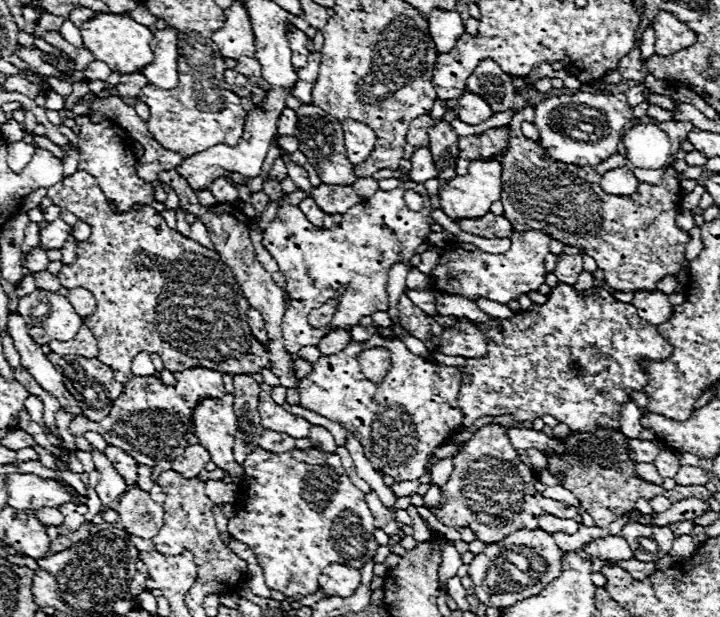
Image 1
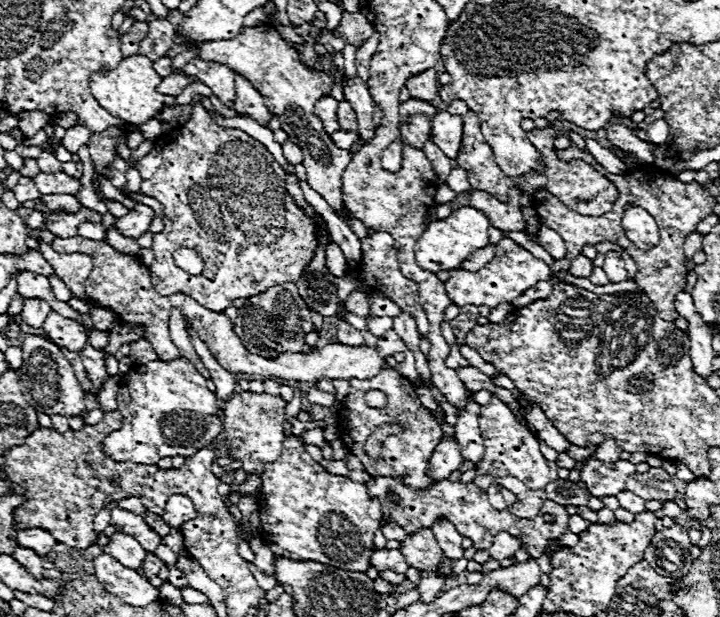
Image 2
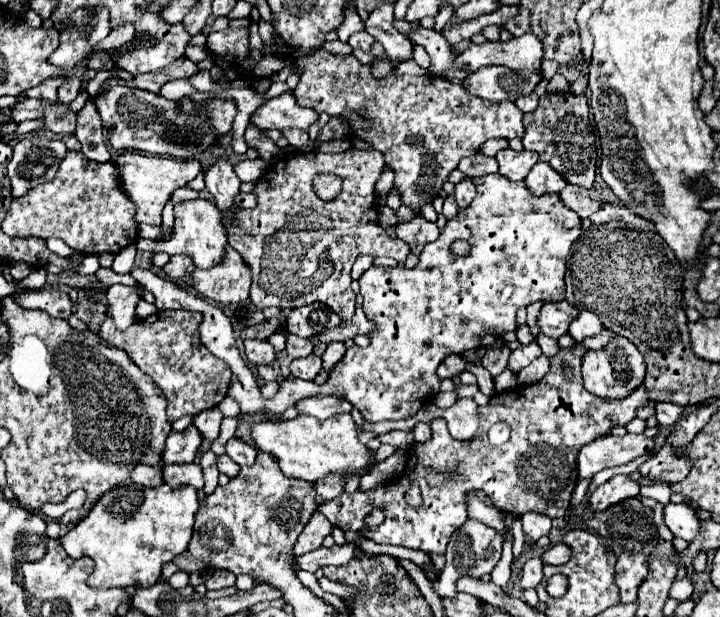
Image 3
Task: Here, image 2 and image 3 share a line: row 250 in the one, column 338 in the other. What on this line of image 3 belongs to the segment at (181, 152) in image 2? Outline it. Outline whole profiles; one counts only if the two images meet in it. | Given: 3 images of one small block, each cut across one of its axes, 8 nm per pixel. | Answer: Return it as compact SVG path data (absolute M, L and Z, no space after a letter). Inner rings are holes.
M350 148L342 154L324 154L318 150L290 154L280 158L258 182L254 194L258 206L254 210L238 210L236 220L230 222L224 216L224 226L228 230L228 244L244 258L252 270L250 300L258 308L276 306L282 310L294 310L308 306L312 302L322 302L332 308L342 320L350 320L356 308L356 294L350 284L350 268L358 256L398 256L398 262L404 262L410 254L408 244L394 240L378 224L374 184L384 170L384 156L378 150L358 150ZM318 172L340 174L344 180L342 194L332 202L322 202L312 190L312 178Z

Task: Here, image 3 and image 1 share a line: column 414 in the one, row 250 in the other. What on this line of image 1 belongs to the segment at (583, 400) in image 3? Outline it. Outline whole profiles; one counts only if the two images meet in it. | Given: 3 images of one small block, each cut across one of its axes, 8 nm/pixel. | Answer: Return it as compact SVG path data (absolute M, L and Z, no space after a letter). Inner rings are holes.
M524 230L514 234L512 246L504 254L488 254L470 242L454 240L448 244L438 258L436 268L432 270L432 280L438 292L454 294L476 302L476 298L488 298L498 304L508 304L518 300L522 294L530 290L538 290L538 286L546 278L544 258L550 252L552 238L540 230Z

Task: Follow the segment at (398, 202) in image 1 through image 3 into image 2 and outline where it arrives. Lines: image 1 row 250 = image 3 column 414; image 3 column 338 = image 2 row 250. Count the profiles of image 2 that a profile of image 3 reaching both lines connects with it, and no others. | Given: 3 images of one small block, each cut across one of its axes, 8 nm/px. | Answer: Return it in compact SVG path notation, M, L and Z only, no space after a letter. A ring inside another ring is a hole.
M372 232L366 238L362 238L360 244L362 244L362 260L360 260L360 266L358 266L358 274L364 278L364 282L370 286L370 290L382 292L386 298L396 302L404 312L414 316L414 320L418 324L418 332L426 336L428 328L430 328L430 322L428 322L426 312L422 310L422 306L418 302L418 284L414 280L408 280L400 272L398 258L396 258L396 248L394 248L394 238L388 232Z

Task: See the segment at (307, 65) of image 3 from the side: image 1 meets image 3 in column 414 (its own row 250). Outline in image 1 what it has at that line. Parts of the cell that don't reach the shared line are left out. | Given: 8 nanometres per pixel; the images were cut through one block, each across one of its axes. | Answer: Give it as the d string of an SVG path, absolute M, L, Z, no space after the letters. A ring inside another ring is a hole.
M78 170L60 184L48 188L48 198L56 206L64 206L68 212L76 214L78 220L90 224L92 228L92 236L78 242L76 262L72 266L64 266L58 274L58 280L64 288L82 286L94 294L96 310L84 318L84 324L92 328L92 334L96 336L96 358L114 370L114 378L118 382L124 384L132 378L130 364L138 352L158 354L164 362L164 368L172 372L202 366L234 376L258 374L262 366L270 368L266 346L260 344L248 328L246 312L250 304L242 296L232 270L220 260L218 252L204 248L176 230L170 230L160 212L148 204L140 206L138 210L130 210L124 216L114 214L108 208L106 196L96 178L88 172Z

